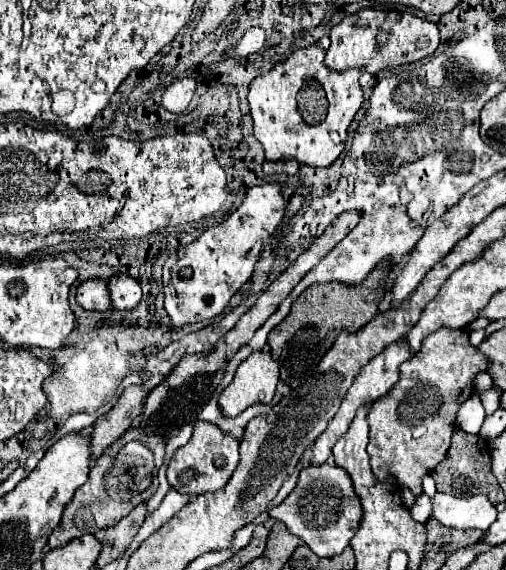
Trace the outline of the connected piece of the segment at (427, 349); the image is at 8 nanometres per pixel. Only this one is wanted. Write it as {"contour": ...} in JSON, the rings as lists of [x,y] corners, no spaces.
{"contour":[[[441,328],[441,330],[433,332],[431,336],[427,336],[427,338],[423,340],[421,350],[413,356],[413,360],[407,360],[407,362],[401,364],[401,368],[399,368],[399,370],[401,370],[399,382],[397,382],[385,396],[381,396],[381,400],[375,400],[375,402],[373,402],[373,406],[371,406],[371,410],[369,410],[369,416],[367,416],[369,428],[371,428],[367,454],[369,454],[369,458],[371,458],[371,468],[373,468],[373,474],[377,476],[377,480],[383,480],[383,482],[389,482],[389,484],[397,484],[397,486],[407,486],[407,488],[411,488],[411,492],[413,492],[415,496],[419,496],[419,494],[423,492],[423,488],[421,488],[423,476],[431,474],[431,472],[435,470],[435,466],[437,466],[441,460],[445,460],[445,452],[447,452],[447,448],[449,448],[449,444],[451,444],[451,434],[453,434],[453,430],[455,430],[455,416],[457,416],[457,410],[459,410],[459,406],[473,394],[473,380],[475,380],[475,376],[477,376],[479,372],[485,372],[487,366],[489,366],[489,362],[487,362],[485,354],[483,354],[479,348],[473,348],[473,346],[471,346],[471,342],[469,342],[469,330]]]}

